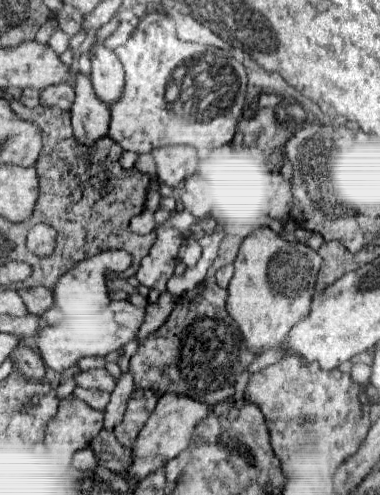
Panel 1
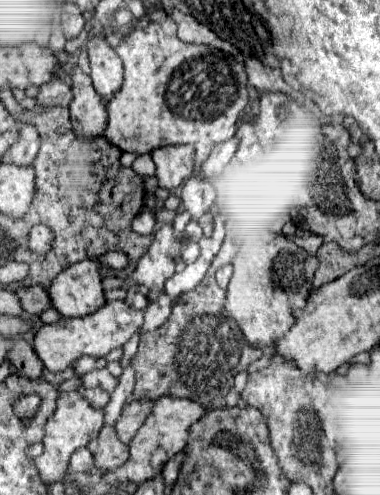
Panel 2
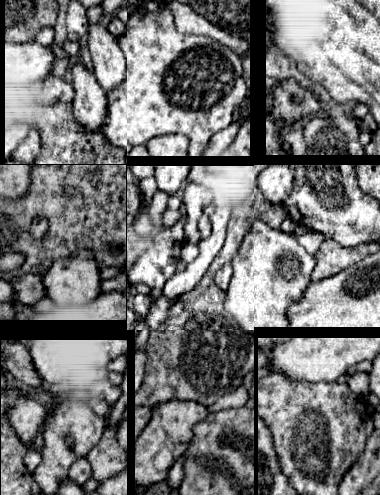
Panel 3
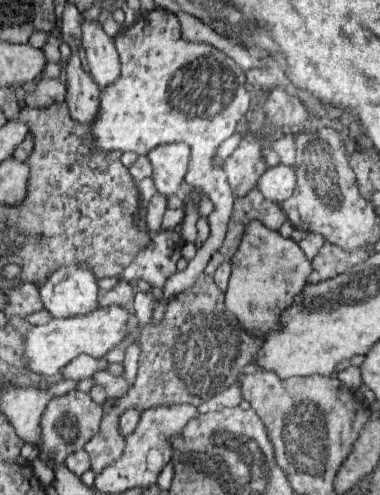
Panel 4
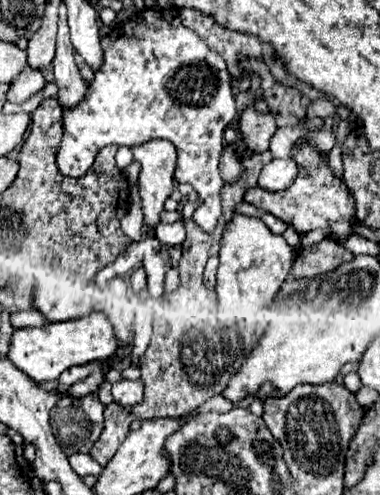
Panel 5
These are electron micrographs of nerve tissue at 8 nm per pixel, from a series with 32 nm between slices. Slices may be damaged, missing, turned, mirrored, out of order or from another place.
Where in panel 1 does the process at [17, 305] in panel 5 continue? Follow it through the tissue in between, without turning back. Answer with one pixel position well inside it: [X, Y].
[37, 300]

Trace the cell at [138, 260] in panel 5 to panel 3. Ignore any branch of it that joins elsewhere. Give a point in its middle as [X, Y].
[158, 264]

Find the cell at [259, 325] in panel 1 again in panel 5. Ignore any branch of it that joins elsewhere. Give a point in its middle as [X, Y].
[253, 263]

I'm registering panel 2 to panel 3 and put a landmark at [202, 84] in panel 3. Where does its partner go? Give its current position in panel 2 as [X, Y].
[206, 94]

